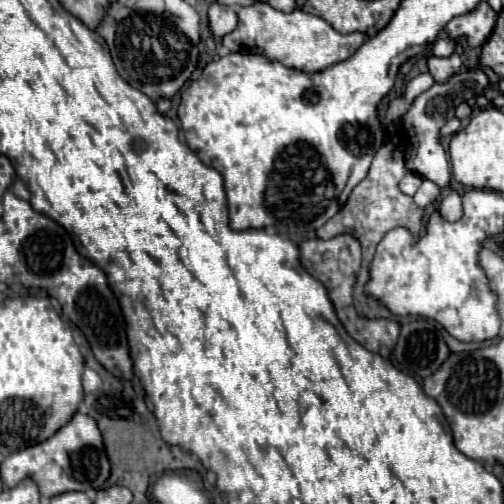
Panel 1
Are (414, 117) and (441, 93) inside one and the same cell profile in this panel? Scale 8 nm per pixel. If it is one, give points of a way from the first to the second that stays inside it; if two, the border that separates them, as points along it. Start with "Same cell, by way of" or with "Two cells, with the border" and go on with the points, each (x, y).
Same cell, by way of (422, 101)

